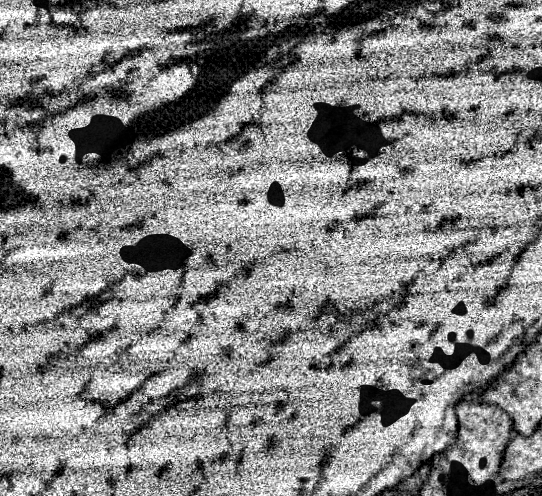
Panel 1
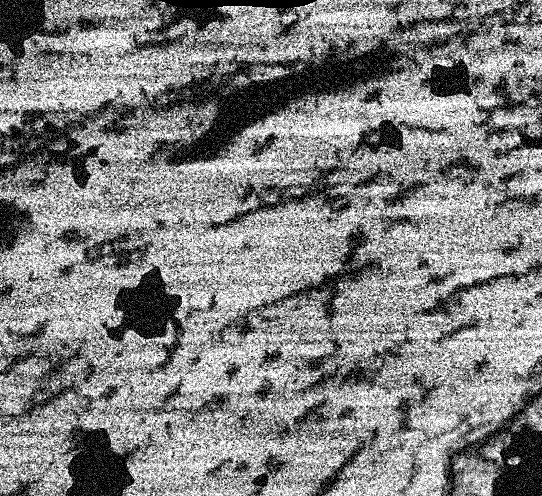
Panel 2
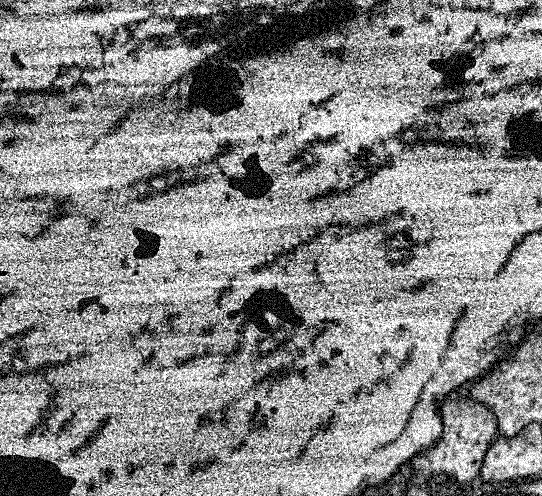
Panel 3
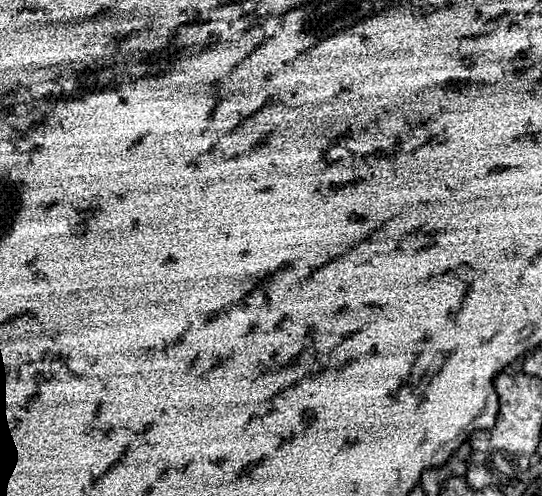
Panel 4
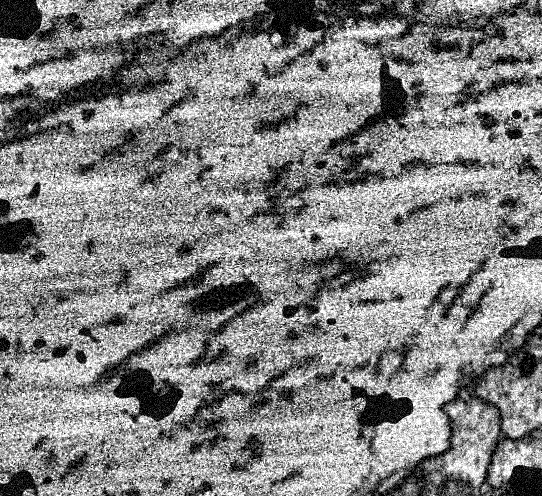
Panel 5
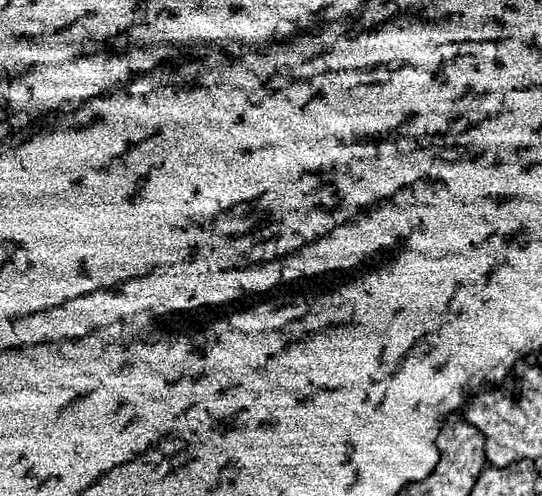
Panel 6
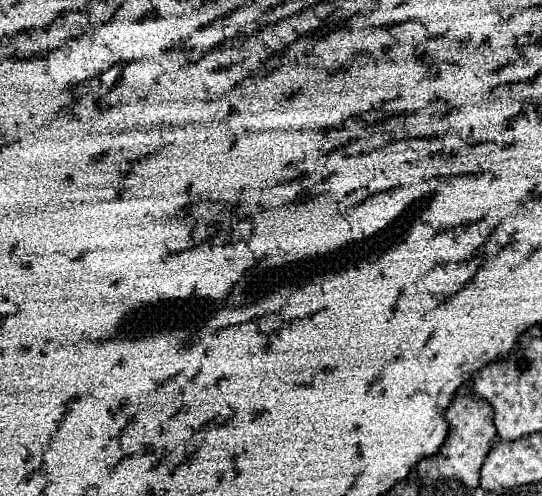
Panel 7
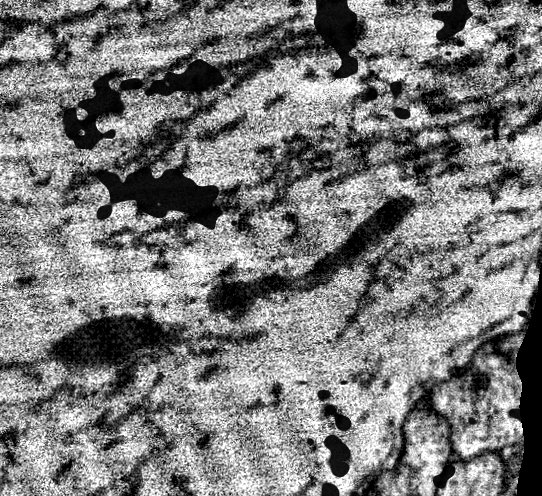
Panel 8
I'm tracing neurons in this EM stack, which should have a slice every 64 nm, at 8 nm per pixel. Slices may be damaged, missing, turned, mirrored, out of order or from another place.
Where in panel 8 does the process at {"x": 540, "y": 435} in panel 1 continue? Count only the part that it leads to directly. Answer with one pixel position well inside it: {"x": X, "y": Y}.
{"x": 464, "y": 482}

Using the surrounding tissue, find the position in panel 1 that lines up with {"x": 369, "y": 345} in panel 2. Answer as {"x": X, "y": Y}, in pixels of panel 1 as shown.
{"x": 365, "y": 296}

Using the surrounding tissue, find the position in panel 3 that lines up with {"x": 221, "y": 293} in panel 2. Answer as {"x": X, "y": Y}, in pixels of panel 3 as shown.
{"x": 207, "y": 243}

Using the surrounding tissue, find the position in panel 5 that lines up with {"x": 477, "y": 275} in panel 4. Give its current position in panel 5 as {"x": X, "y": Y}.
{"x": 435, "y": 300}

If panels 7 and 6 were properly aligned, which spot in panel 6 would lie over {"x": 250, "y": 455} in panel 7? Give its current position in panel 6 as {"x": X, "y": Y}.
{"x": 237, "y": 470}

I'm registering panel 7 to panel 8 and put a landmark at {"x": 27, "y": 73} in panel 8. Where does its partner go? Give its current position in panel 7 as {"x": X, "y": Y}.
{"x": 70, "y": 54}

